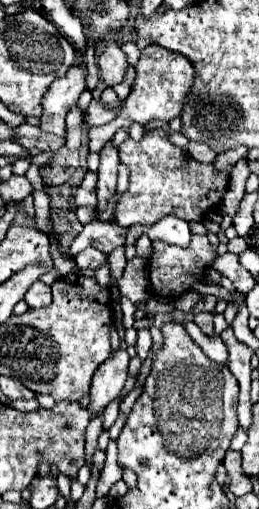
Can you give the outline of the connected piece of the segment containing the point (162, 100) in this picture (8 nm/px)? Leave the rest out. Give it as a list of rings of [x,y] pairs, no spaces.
[[[147,46],[141,52],[139,64],[137,64],[137,84],[135,84],[133,92],[129,94],[129,98],[125,100],[117,118],[105,126],[89,128],[89,144],[87,144],[89,150],[99,152],[101,146],[105,146],[105,142],[109,142],[119,128],[123,128],[123,126],[129,128],[133,122],[139,122],[145,126],[151,120],[173,120],[173,118],[181,116],[181,106],[185,102],[187,92],[191,90],[193,74],[195,74],[193,66],[185,56],[181,56],[177,52],[169,52],[161,46]]]

